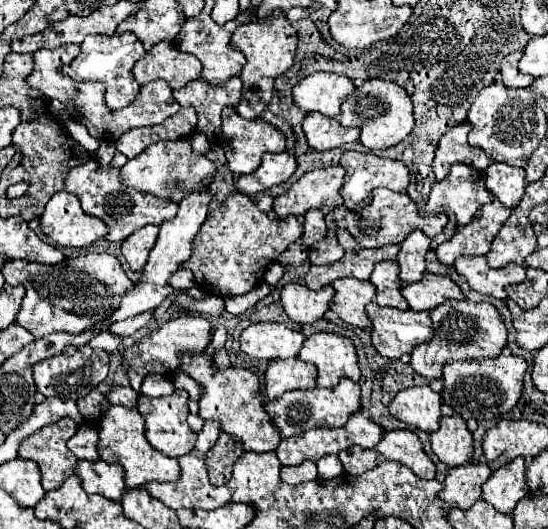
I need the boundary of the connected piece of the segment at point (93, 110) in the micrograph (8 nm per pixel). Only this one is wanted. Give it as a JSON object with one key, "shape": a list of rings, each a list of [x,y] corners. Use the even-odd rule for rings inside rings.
{"shape":[[[66,44],[66,46],[60,46],[56,50],[34,52],[34,72],[26,78],[26,82],[28,82],[28,86],[38,88],[46,98],[60,100],[62,104],[66,104],[72,118],[76,118],[80,124],[84,124],[86,130],[90,132],[90,136],[94,136],[96,140],[114,144],[124,132],[128,132],[132,128],[140,128],[140,126],[160,124],[180,110],[178,102],[174,102],[172,88],[168,86],[166,80],[154,80],[154,82],[140,86],[140,92],[132,104],[128,104],[126,108],[122,108],[118,112],[108,110],[108,106],[104,102],[106,91],[104,84],[100,82],[74,82],[72,78],[62,74],[62,66],[70,64],[78,54],[80,54],[78,44]]]}

